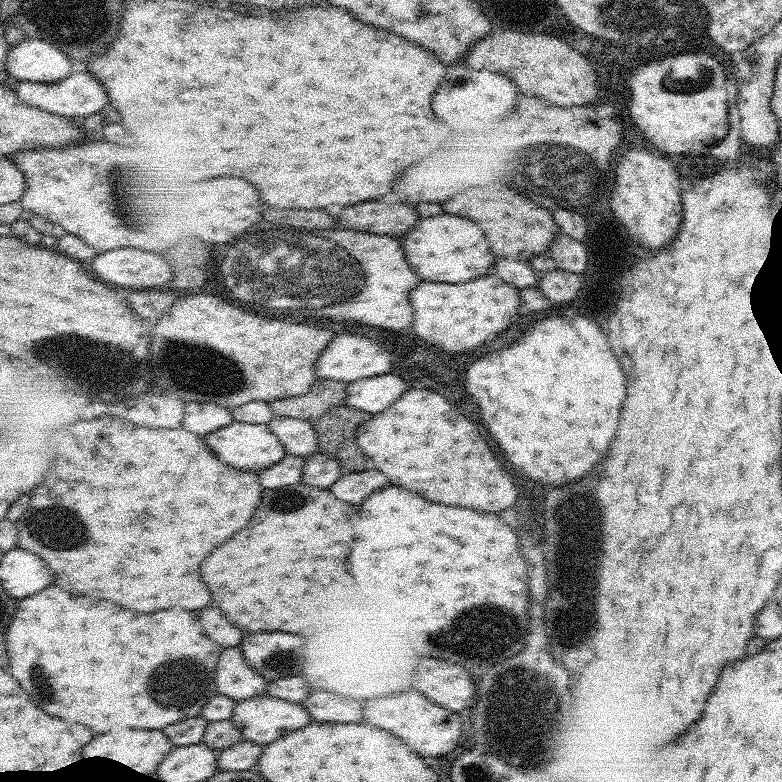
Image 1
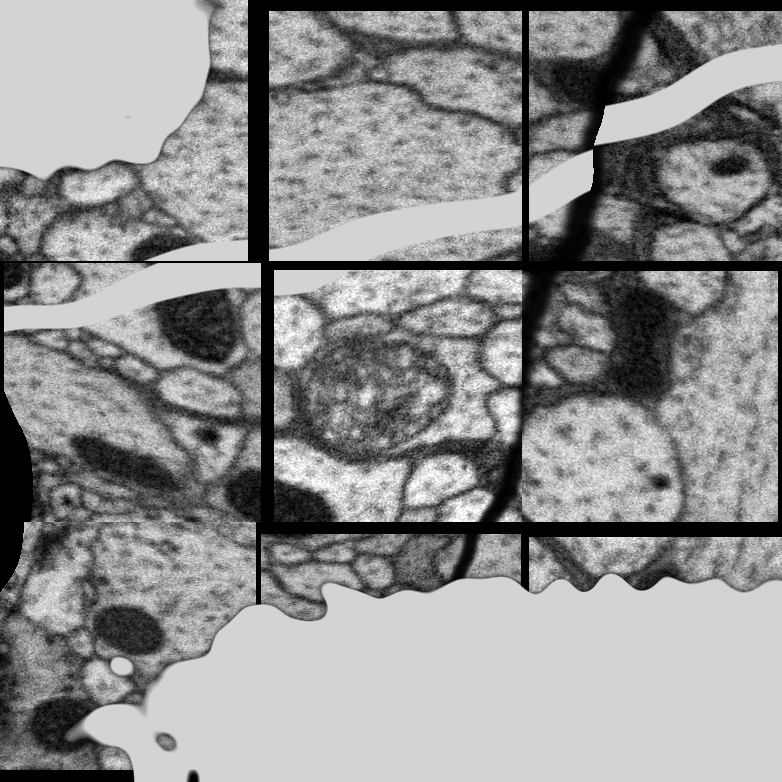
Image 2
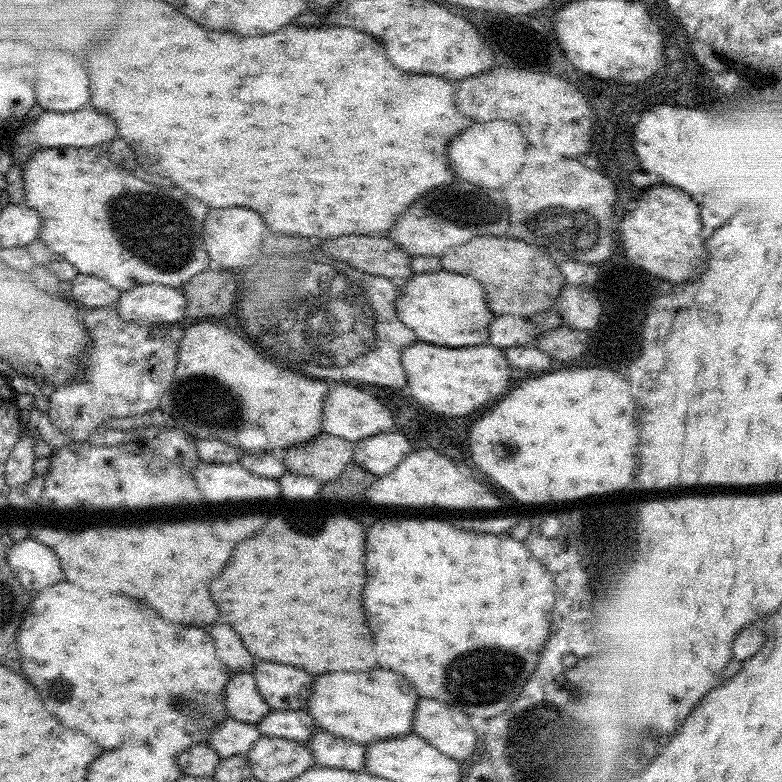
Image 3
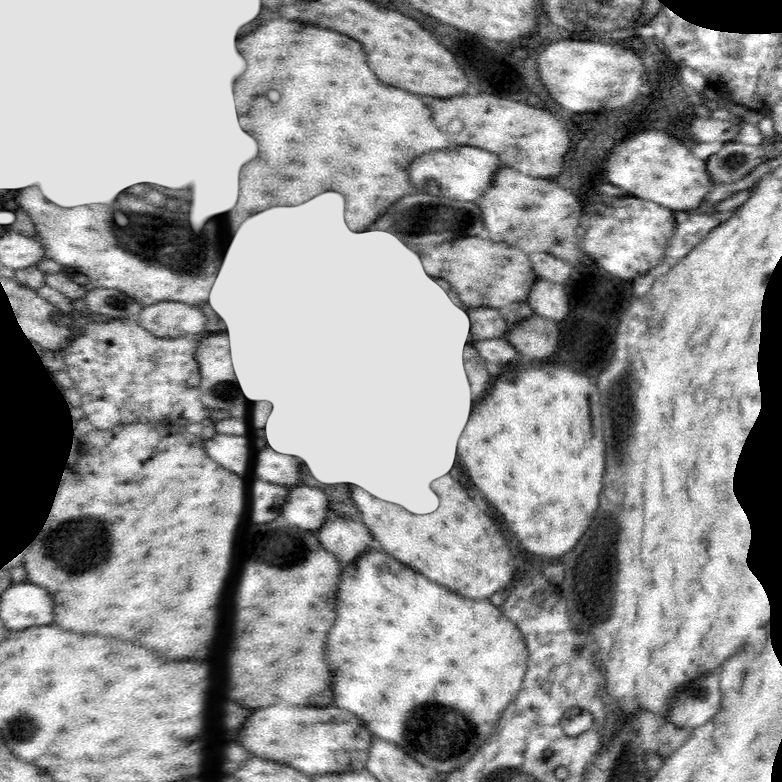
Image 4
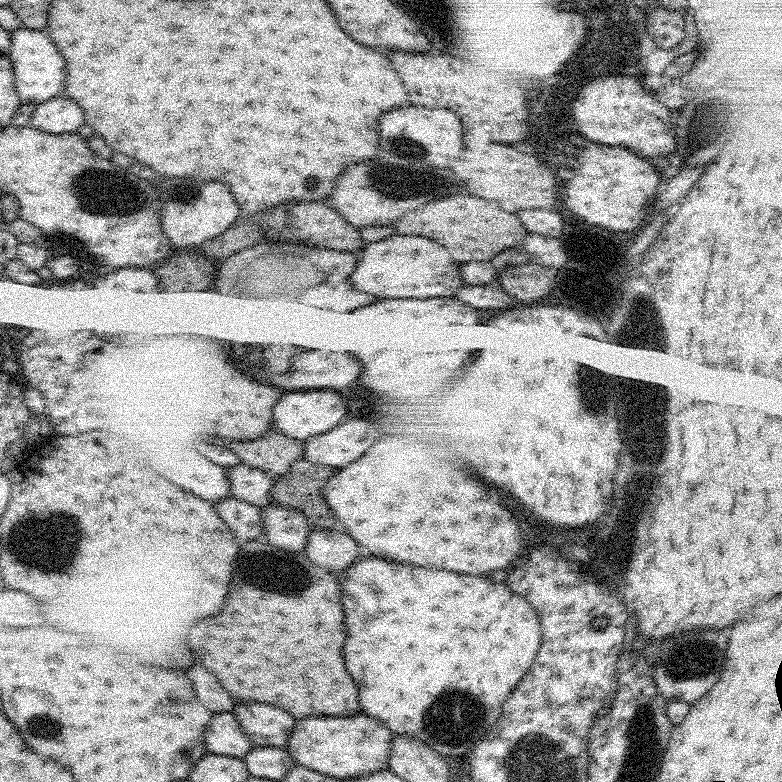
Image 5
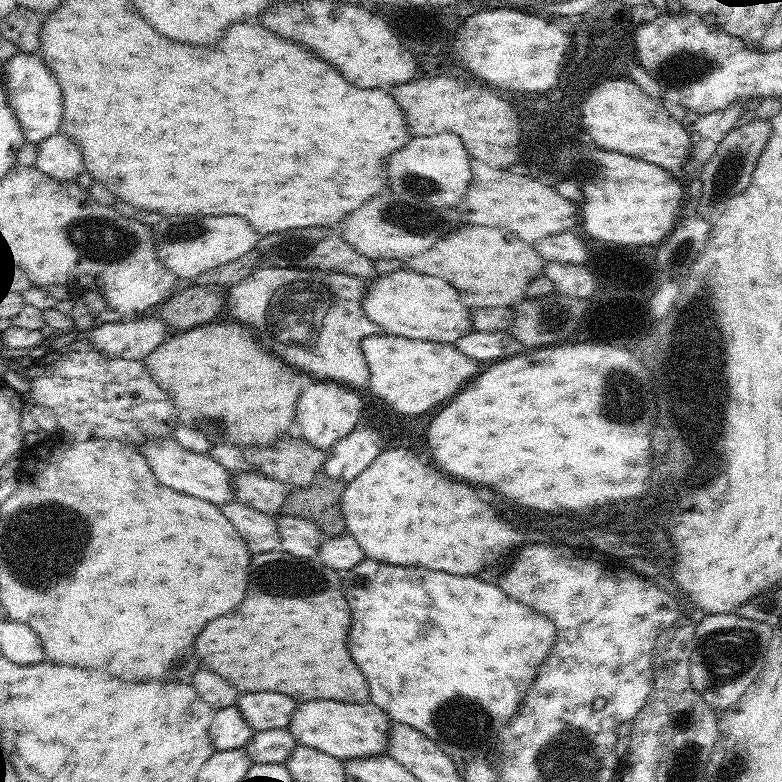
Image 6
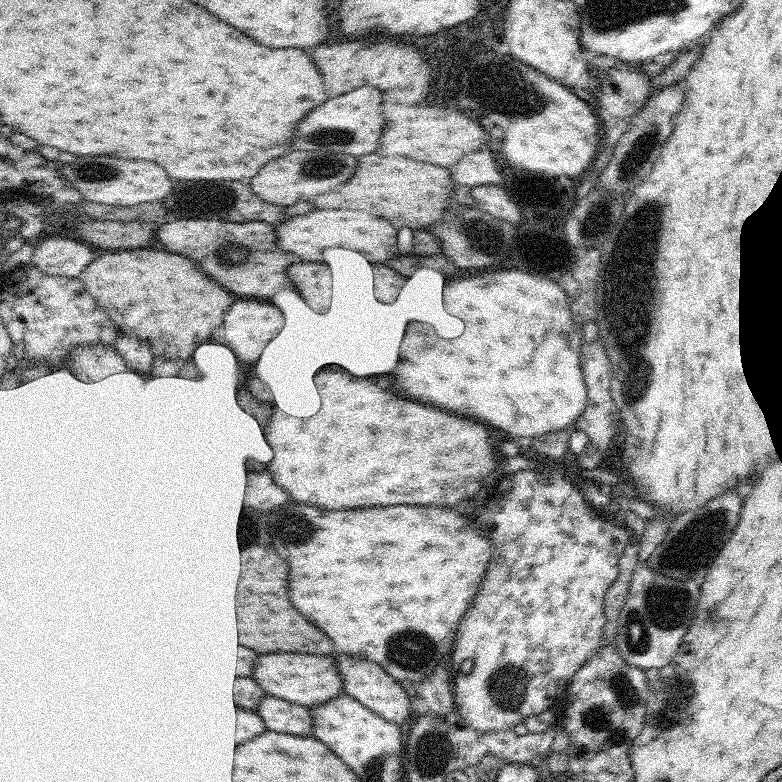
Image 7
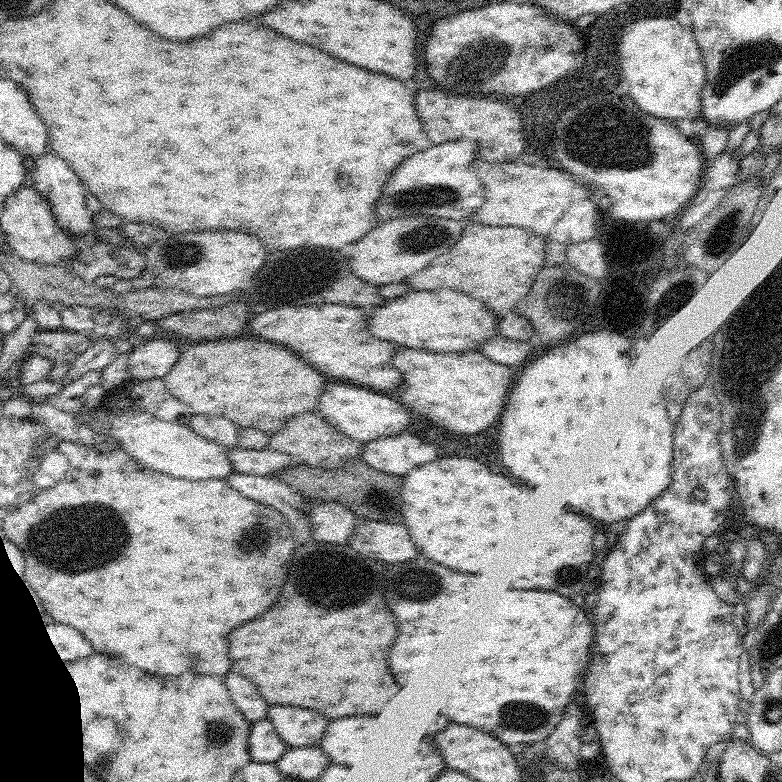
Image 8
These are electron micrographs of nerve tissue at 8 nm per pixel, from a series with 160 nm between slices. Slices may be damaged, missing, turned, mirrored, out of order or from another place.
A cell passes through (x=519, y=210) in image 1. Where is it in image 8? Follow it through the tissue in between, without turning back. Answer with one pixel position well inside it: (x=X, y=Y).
(x=500, y=265)

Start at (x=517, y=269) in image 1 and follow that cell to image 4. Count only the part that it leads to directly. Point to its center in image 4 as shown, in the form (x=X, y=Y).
(x=482, y=324)

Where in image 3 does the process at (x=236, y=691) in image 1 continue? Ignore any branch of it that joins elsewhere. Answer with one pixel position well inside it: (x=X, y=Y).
(x=242, y=702)

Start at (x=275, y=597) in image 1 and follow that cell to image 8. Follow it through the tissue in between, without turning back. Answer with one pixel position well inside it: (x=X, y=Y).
(x=329, y=661)

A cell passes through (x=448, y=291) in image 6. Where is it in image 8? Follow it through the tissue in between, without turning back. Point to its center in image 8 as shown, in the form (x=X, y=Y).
(x=450, y=321)

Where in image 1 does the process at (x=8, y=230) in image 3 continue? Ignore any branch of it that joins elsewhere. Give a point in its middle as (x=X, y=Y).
(x=2, y=182)

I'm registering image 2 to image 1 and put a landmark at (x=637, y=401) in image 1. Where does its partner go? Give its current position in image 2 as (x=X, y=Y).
(x=710, y=497)

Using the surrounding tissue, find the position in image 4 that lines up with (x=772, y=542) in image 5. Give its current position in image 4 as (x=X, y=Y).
(x=738, y=558)

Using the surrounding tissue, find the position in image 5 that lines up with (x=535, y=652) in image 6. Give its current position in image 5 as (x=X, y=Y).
(x=515, y=649)

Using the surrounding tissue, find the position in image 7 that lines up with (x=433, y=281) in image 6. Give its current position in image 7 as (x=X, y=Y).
(x=369, y=211)

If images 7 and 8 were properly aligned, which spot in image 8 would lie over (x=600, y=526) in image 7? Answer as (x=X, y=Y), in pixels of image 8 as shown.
(x=710, y=596)

